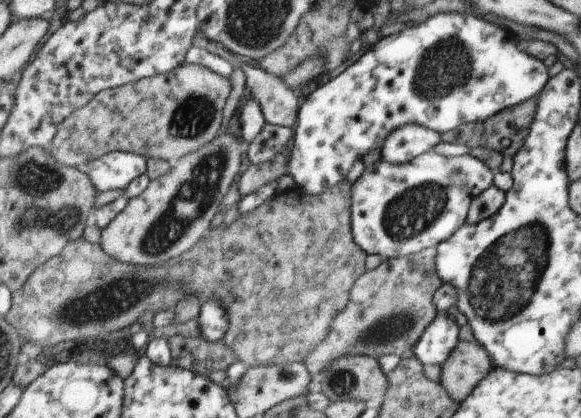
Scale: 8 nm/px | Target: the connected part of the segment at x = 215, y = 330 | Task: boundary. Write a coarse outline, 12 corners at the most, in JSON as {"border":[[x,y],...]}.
{"border":[[215,301],[201,304],[197,326],[206,341],[221,341],[229,316]]}

